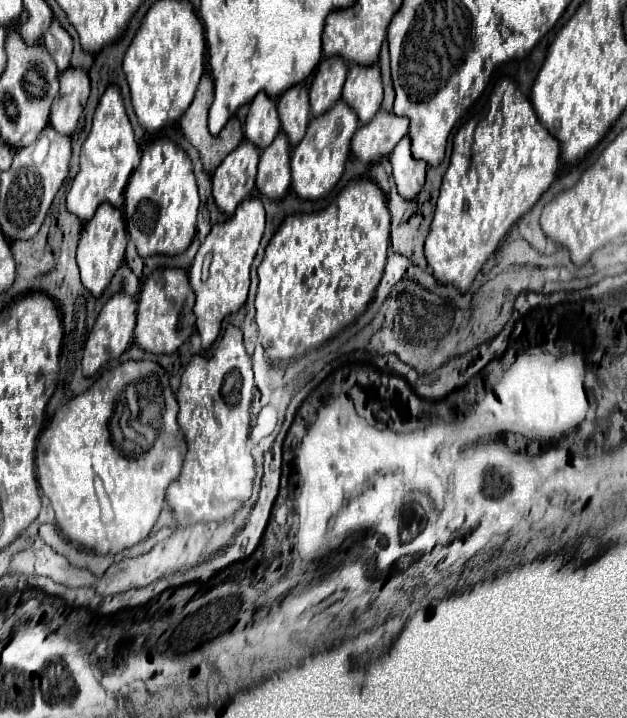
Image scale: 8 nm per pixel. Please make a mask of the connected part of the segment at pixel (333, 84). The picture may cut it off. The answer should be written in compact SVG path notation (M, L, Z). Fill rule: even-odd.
M338 56L320 60L310 84L312 116L320 116L340 100L346 72L348 72L348 64Z

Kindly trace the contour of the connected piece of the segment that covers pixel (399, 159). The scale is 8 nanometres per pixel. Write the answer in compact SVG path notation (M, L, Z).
M404 136L402 142L394 148L394 152L390 154L390 162L392 162L392 176L398 186L398 194L406 200L414 198L424 186L424 176L428 166L412 156L410 136Z

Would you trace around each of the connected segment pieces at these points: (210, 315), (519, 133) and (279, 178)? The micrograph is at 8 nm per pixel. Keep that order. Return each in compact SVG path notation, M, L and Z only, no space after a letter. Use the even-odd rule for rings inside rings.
M248 198L236 208L236 214L230 220L212 226L200 252L194 258L194 264L190 268L190 284L196 290L196 306L194 306L196 330L200 332L204 348L210 348L210 344L220 334L220 324L222 324L224 316L228 316L230 312L238 312L246 302L248 286L250 286L250 266L252 266L252 260L260 246L264 226L266 226L266 212L264 212L262 202L258 198ZM208 252L214 254L214 260L210 266L208 280L202 282L200 266L202 266L204 254L208 254Z
M508 78L498 80L484 108L454 136L452 160L444 174L436 214L424 244L434 276L466 292L506 232L548 190L558 168L558 140L542 126L518 86Z
M280 132L262 152L256 188L270 200L280 200L290 188L290 142Z

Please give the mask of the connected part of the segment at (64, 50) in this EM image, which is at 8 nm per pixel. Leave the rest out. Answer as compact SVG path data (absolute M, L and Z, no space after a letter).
M52 20L48 30L44 32L44 44L50 50L56 66L60 72L70 68L70 56L72 56L72 36L60 26L58 20Z

